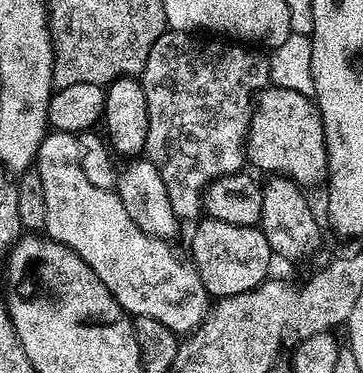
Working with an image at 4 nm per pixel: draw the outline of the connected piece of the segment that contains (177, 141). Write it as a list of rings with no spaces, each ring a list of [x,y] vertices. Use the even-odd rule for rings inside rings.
[[[167,29],[152,44],[140,75],[148,100],[148,140],[144,154],[156,172],[160,172],[160,180],[168,188],[168,200],[172,200],[172,212],[183,223],[203,217],[204,191],[211,182],[226,174],[237,174],[247,165],[246,147],[252,130],[250,109],[255,108],[259,91],[271,85],[270,60],[265,53],[257,54],[254,51],[257,49],[246,44],[229,46],[226,40],[209,42],[206,39],[209,37],[194,36],[185,30]]]

